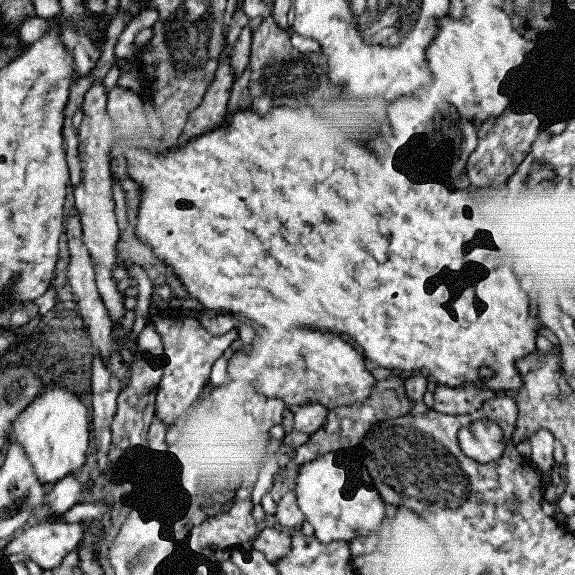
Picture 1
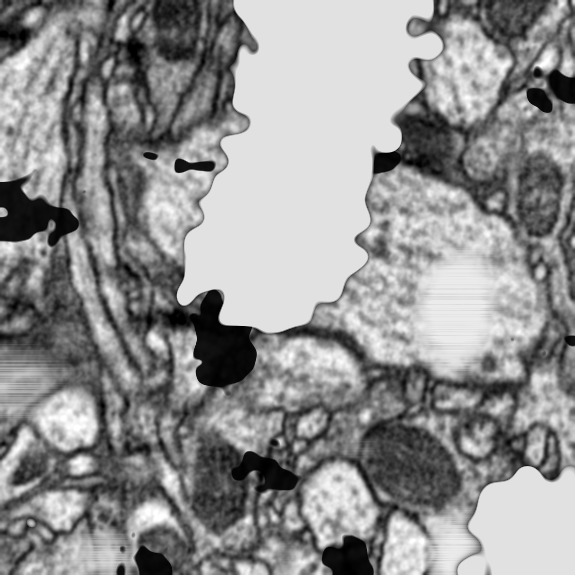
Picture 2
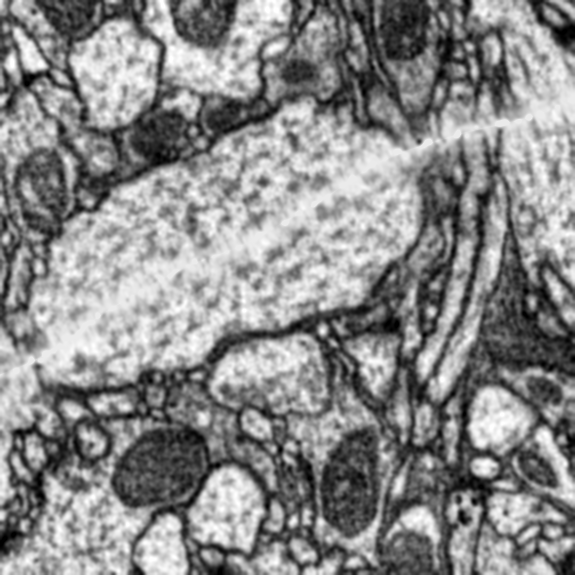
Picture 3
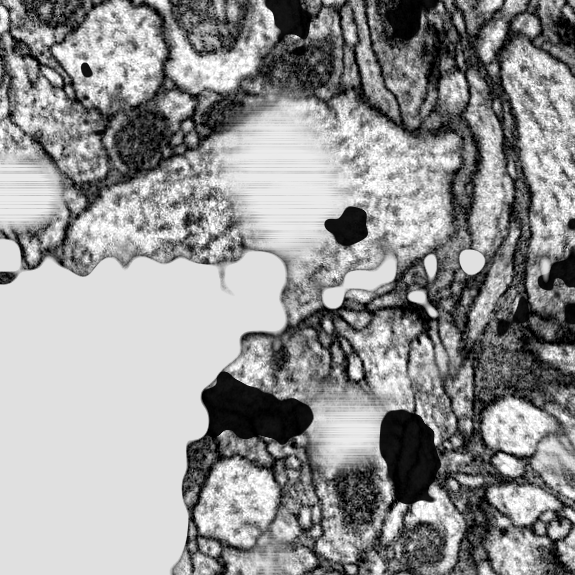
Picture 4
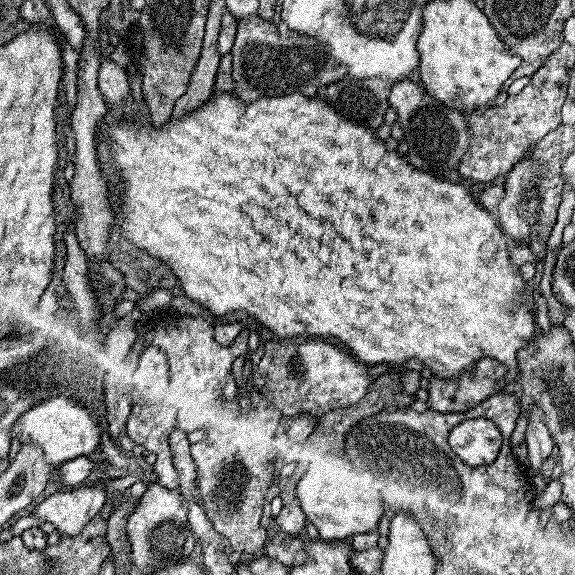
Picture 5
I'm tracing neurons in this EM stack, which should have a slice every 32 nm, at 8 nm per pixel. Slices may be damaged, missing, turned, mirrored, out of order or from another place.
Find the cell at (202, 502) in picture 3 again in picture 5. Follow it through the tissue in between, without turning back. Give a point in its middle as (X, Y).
(337, 494)

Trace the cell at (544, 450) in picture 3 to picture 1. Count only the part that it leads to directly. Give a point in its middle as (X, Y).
(14, 497)

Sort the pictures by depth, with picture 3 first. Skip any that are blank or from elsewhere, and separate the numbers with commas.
3, 2, 1, 4, 5

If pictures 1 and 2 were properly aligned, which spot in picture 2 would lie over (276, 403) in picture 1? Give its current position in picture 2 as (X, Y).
(278, 413)

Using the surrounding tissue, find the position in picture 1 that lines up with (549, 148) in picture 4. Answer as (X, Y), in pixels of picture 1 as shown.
(33, 159)

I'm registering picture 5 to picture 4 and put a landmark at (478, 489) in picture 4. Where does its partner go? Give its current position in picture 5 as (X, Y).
(111, 494)

